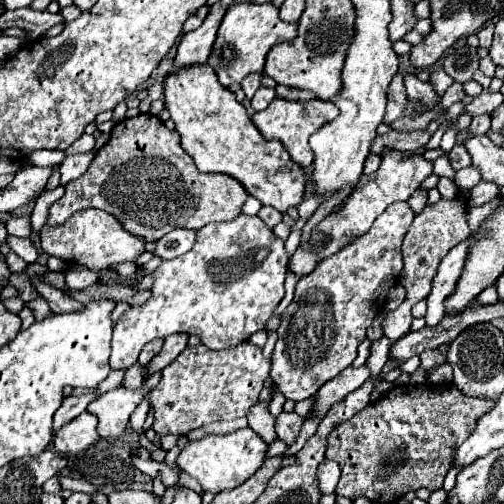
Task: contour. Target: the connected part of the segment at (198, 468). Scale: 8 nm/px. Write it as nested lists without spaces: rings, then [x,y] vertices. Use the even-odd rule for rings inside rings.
[[[246,427],[246,429],[226,433],[226,435],[208,433],[198,441],[190,441],[180,451],[176,463],[184,473],[194,477],[202,485],[204,491],[220,493],[226,489],[234,489],[242,485],[248,477],[252,477],[264,463],[266,451],[268,451],[266,443],[250,427]]]

